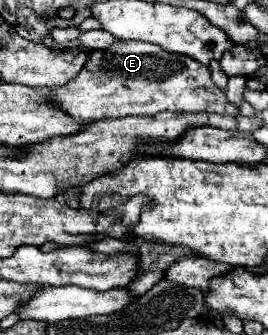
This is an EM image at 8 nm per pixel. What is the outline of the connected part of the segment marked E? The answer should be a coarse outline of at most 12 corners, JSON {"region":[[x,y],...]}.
{"region":[[142,41],[92,51],[50,95],[90,111],[238,115],[210,69]]}

